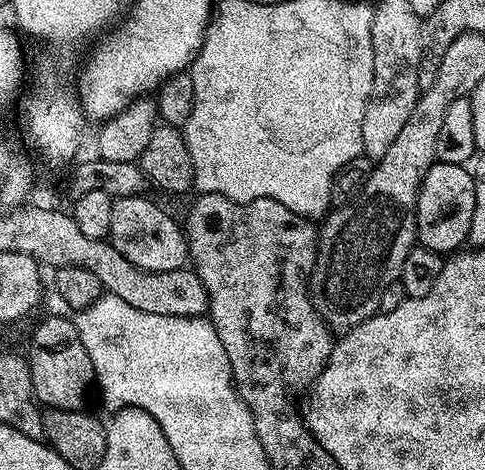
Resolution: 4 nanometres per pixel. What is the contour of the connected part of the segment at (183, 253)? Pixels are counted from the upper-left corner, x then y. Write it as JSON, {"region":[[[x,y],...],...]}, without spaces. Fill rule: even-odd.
{"region":[[[147,196],[115,198],[111,208],[108,240],[136,268],[151,273],[167,273],[184,267],[190,261],[189,244],[180,221],[164,214]]]}

